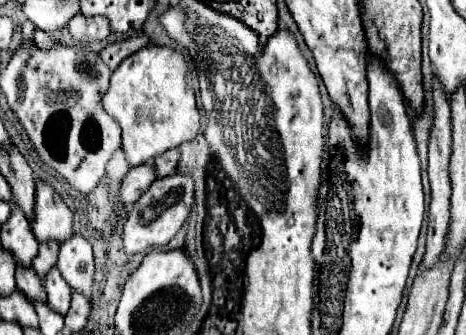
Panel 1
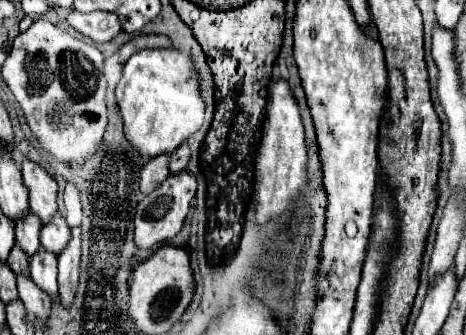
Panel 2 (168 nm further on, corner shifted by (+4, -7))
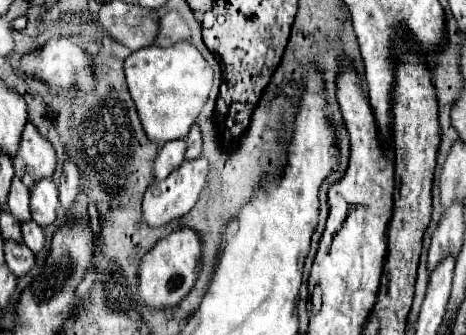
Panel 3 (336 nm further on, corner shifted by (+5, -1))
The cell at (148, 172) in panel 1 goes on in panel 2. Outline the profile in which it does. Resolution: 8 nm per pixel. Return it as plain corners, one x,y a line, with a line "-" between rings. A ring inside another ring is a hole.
159,155
155,159
149,159
145,167
139,173
139,191
143,195
149,195
163,179
169,175
169,155

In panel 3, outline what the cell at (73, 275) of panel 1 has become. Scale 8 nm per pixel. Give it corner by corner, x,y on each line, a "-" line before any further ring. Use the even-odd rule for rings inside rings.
42,179
30,189
30,215
40,227
54,223
58,205
58,187
52,179

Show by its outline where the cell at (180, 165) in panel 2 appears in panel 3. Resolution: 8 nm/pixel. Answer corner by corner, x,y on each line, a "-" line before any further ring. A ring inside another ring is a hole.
194,123
190,133
186,135
186,143
188,143
188,149
186,149
186,159
196,159
202,151
202,133
200,133
200,125

